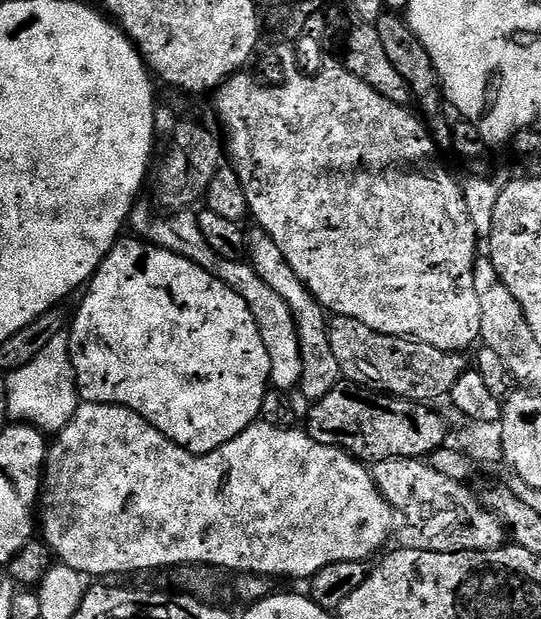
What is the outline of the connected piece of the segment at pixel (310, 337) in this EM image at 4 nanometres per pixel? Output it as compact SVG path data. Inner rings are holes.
M253 226L251 230L247 232L247 262L254 269L254 273L258 277L262 277L262 281L266 281L266 285L270 285L270 289L274 289L274 293L278 293L278 297L282 297L282 301L286 301L286 309L290 309L290 313L294 317L302 353L302 377L298 395L308 399L309 404L314 404L322 397L326 397L326 393L330 393L330 389L334 389L342 381L338 361L330 349L328 340L329 312L325 311L323 305L312 296L308 286L298 277L298 273L294 273L294 269L290 269L286 257L282 257L282 249L278 249L278 245L274 245L274 237L267 235L258 226Z

